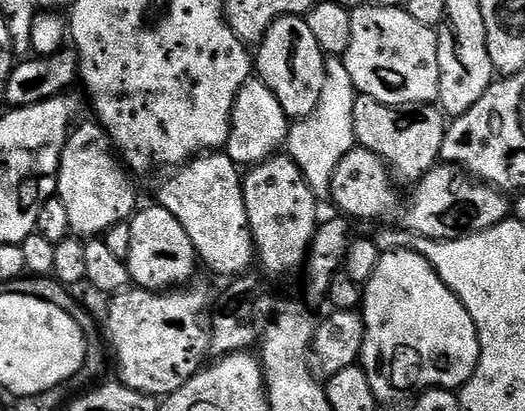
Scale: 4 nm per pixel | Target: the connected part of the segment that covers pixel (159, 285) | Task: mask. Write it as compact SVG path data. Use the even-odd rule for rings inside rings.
M151 205L151 209L139 208L128 222L132 231L132 247L125 263L131 282L137 288L170 291L189 282L186 280L193 275L194 268L199 268L200 258L180 219L176 219L176 215L172 215L172 211L168 211L163 205Z

